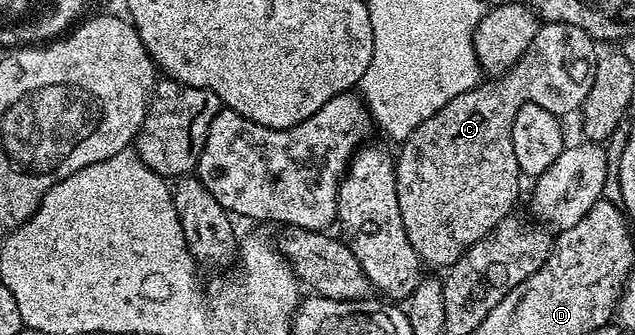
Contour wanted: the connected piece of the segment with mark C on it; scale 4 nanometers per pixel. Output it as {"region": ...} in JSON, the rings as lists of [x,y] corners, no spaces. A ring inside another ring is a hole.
{"region":[[[544,22],[538,28],[538,32],[534,32],[534,40],[530,40],[530,48],[526,48],[523,56],[507,72],[493,77],[491,80],[481,81],[480,85],[470,88],[470,92],[462,92],[462,96],[454,96],[454,100],[450,100],[450,104],[438,108],[438,112],[434,112],[434,116],[430,116],[430,120],[422,120],[422,124],[418,124],[418,128],[414,128],[414,132],[406,135],[403,139],[405,142],[400,146],[400,155],[397,153],[394,158],[398,208],[402,211],[402,228],[406,228],[406,236],[410,240],[414,252],[418,252],[421,263],[428,265],[429,262],[430,265],[441,266],[441,268],[454,265],[471,246],[478,244],[478,240],[482,240],[482,236],[489,234],[503,218],[509,217],[515,211],[512,209],[515,208],[516,201],[520,198],[522,175],[518,168],[518,160],[514,156],[514,116],[518,116],[518,108],[522,108],[522,104],[527,102],[542,104],[542,108],[546,108],[546,112],[557,116],[572,114],[575,110],[577,113],[590,96],[590,88],[594,84],[594,68],[598,57],[596,46],[597,43],[593,38],[586,32],[582,32],[582,28],[574,28],[574,24]]]}

